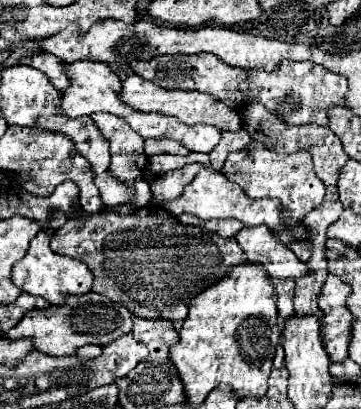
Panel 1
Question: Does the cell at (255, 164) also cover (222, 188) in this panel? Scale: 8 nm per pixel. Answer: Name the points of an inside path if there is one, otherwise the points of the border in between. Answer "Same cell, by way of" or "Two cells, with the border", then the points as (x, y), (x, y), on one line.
Two cells, with the border (221, 171), (225, 178), (241, 186), (243, 192), (249, 198), (277, 199), (281, 205), (280, 217), (282, 223), (288, 229), (292, 229), (300, 223)

